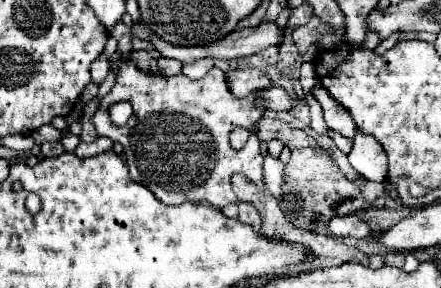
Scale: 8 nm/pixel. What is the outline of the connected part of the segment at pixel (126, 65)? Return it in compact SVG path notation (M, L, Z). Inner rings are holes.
M119 22L111 34L119 42L119 54L123 56L117 72L117 84L101 98L99 110L91 122L99 136L107 136L123 146L123 158L129 166L129 174L135 182L149 188L163 204L181 204L187 200L207 202L213 208L235 204L237 198L231 188L231 176L241 172L259 188L263 184L263 156L259 152L259 140L249 136L249 146L233 150L229 144L229 132L237 126L251 128L267 110L259 92L251 92L247 98L235 98L225 82L225 74L219 68L211 68L201 80L189 80L183 74L165 78L161 74L147 74L139 70L127 56L131 50L131 28ZM115 102L129 102L133 116L125 126L115 126L109 120L109 106Z

